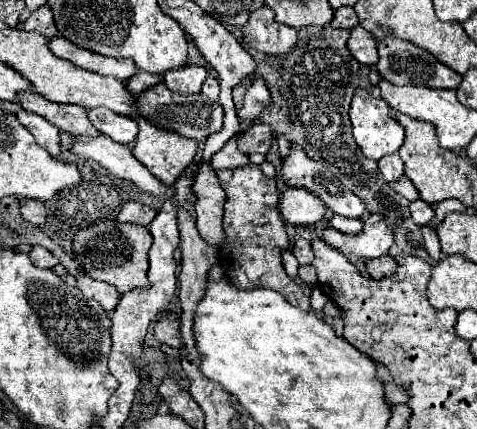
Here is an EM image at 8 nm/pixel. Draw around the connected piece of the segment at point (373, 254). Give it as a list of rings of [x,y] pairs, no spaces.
[[[369,214],[363,220],[363,230],[359,234],[345,234],[335,228],[323,228],[321,238],[331,248],[343,254],[355,254],[365,260],[381,258],[393,246],[393,234],[383,222],[381,214]]]

